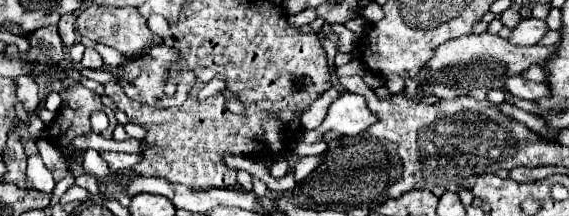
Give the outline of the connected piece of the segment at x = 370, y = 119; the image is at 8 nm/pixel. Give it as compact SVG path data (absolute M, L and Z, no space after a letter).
M343 92L339 96L339 100L329 106L329 114L327 114L325 122L315 130L303 130L301 140L307 144L317 142L329 130L335 130L343 136L355 136L355 134L367 130L377 120L379 118L367 108L367 102L363 96Z

